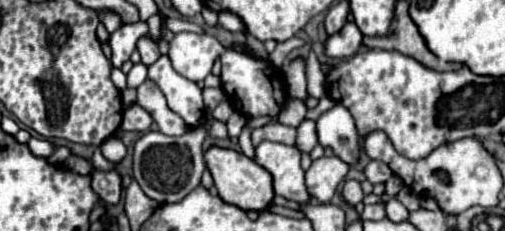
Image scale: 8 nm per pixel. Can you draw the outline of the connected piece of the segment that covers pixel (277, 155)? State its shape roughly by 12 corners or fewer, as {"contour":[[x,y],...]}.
{"contour":[[263,141],[255,161],[271,173],[275,195],[311,199],[297,147]]}

